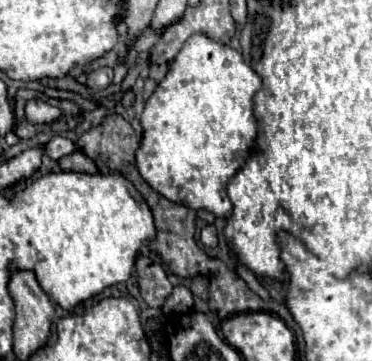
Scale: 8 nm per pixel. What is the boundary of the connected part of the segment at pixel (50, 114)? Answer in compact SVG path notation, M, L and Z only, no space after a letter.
M28 100L26 102L26 120L30 124L48 124L62 118L62 110L44 100Z

